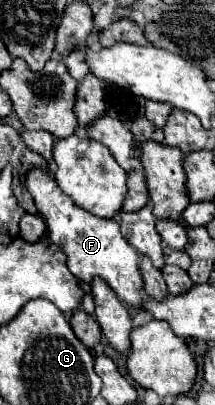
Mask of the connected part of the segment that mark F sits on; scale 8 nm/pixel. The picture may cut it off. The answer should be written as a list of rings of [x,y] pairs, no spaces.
[[[31,167],[27,173],[27,189],[35,199],[35,205],[41,213],[41,217],[47,221],[47,237],[51,243],[55,243],[59,249],[67,255],[67,267],[69,271],[81,279],[91,281],[95,275],[105,279],[107,285],[117,293],[121,301],[133,307],[143,305],[143,279],[139,271],[139,253],[135,247],[127,245],[123,233],[119,231],[119,223],[115,219],[103,219],[87,213],[85,209],[79,209],[71,197],[67,197],[55,177],[41,167]]]

